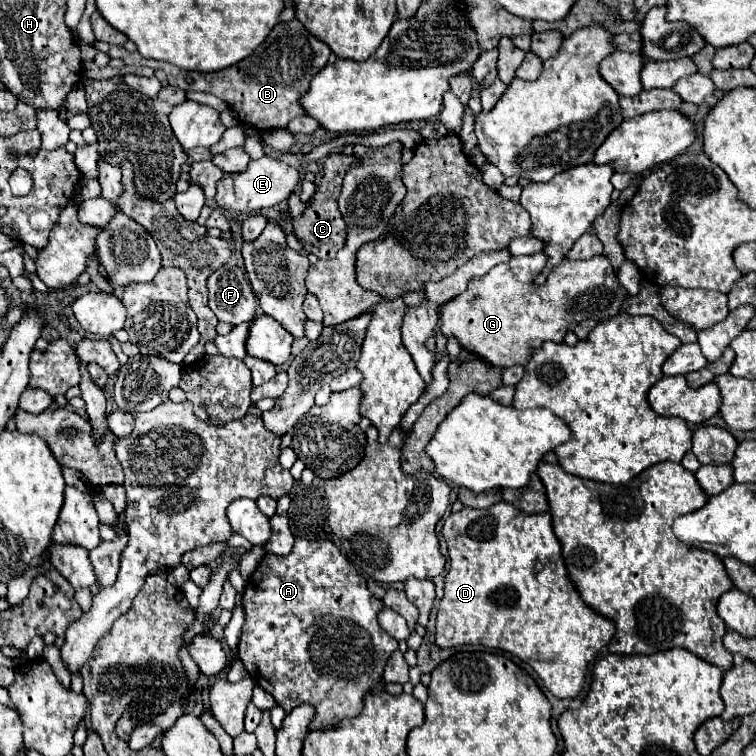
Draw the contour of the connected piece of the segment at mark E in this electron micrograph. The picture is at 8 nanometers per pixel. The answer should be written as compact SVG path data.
M263 156L259 160L251 160L245 172L225 174L221 184L217 184L215 202L221 208L249 214L285 202L297 190L297 186L299 186L299 172L291 164L271 156Z

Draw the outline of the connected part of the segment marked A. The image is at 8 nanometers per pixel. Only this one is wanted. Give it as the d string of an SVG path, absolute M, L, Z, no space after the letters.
M295 538L293 550L287 556L267 552L247 580L243 608L245 624L237 650L251 680L271 692L285 712L305 702L313 704L313 724L321 730L333 728L343 718L353 718L361 712L363 696L381 680L391 652L397 650L397 640L393 640L377 620L377 614L385 608L383 600L369 592L365 578L331 540Z

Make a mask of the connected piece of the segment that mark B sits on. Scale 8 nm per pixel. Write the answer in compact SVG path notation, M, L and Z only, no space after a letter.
M291 20L287 24L279 22L273 32L269 34L269 40L253 52L253 56L247 56L239 64L219 70L219 72L193 72L193 84L187 82L187 72L177 70L171 64L165 62L153 62L147 58L141 58L137 52L129 54L123 46L113 46L95 40L93 46L99 52L105 52L109 58L121 58L127 66L151 66L151 68L163 68L167 72L169 84L179 86L185 92L211 92L223 102L229 104L229 108L235 112L239 122L253 126L257 130L273 130L273 128L287 128L287 124L297 118L305 116L305 108L301 106L303 94L309 90L309 84L317 72L321 72L331 56L331 50L325 42L315 38L299 20Z

